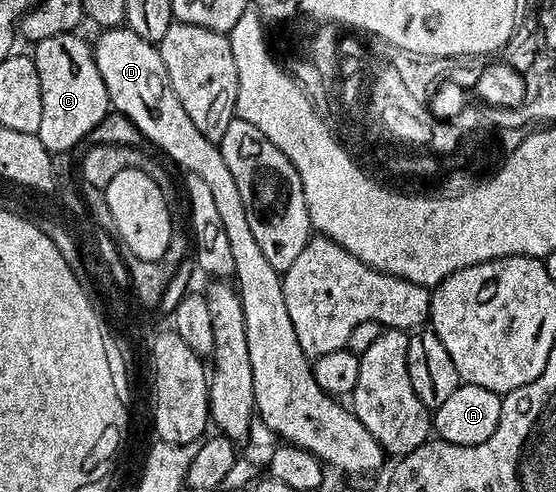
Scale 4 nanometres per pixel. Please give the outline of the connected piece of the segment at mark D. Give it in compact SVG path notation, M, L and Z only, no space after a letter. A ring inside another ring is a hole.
M107 28L100 34L103 35L99 39L94 39L93 49L97 72L101 72L101 80L105 80L108 103L133 120L144 139L160 146L183 172L201 176L217 203L217 213L221 215L221 225L229 240L229 252L233 252L233 282L245 312L245 340L249 340L249 364L253 364L253 396L258 421L260 418L279 440L305 448L328 467L336 466L347 474L371 474L381 469L385 455L381 444L369 436L369 428L365 428L342 401L317 388L311 362L301 344L297 344L297 332L293 332L293 320L289 320L289 308L285 308L280 271L265 260L265 252L261 252L261 244L257 244L249 228L245 204L233 181L233 172L229 172L229 164L225 164L225 156L218 145L205 140L193 120L185 116L185 108L167 79L158 45L141 40L137 32L126 28Z

